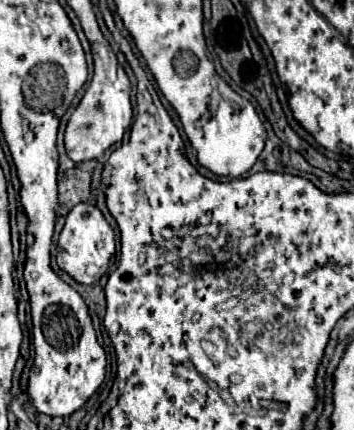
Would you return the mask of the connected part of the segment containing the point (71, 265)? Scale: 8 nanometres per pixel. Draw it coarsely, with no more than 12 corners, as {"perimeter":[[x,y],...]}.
{"perimeter":[[77,204],[57,242],[57,264],[95,284],[115,254],[113,228]]}

